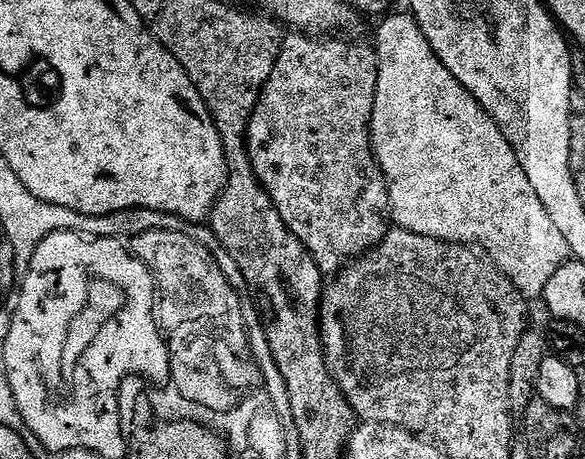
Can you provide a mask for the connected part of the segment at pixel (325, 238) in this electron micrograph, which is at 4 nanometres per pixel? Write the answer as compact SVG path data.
M293 32L290 35L290 38L288 35L281 43L275 68L261 90L261 99L258 100L255 112L249 121L247 135L249 159L253 165L254 176L261 181L261 187L269 194L285 227L304 244L309 255L315 260L315 264L321 269L322 275L336 276L348 263L374 250L391 229L389 189L377 163L377 157L373 155L373 140L369 137L377 87L377 52L370 43L368 46L365 42L348 42L345 36L310 36L305 32Z

